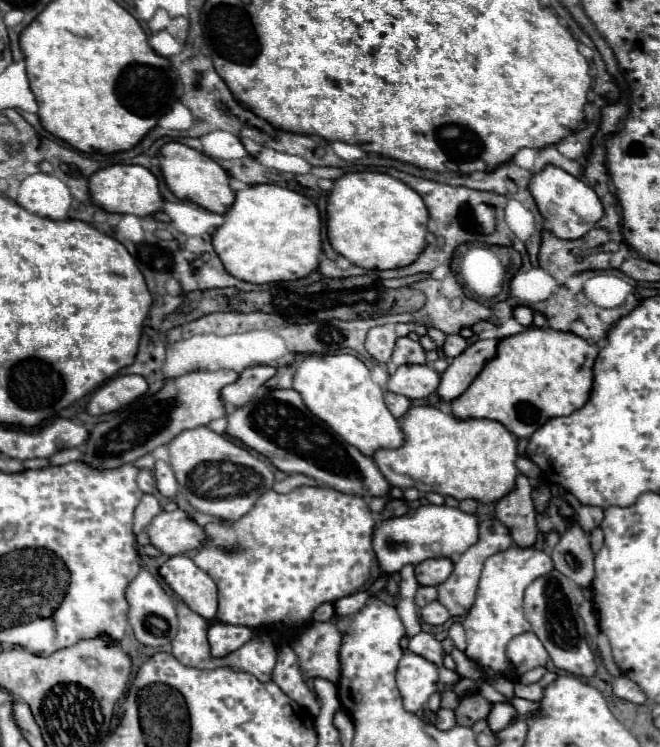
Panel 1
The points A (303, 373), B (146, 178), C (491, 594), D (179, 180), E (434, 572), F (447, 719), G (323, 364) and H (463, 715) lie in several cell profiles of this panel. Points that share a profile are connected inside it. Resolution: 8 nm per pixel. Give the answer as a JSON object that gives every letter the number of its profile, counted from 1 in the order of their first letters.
{"A":1,"B":2,"C":3,"D":4,"E":5,"F":6,"G":1,"H":7}

